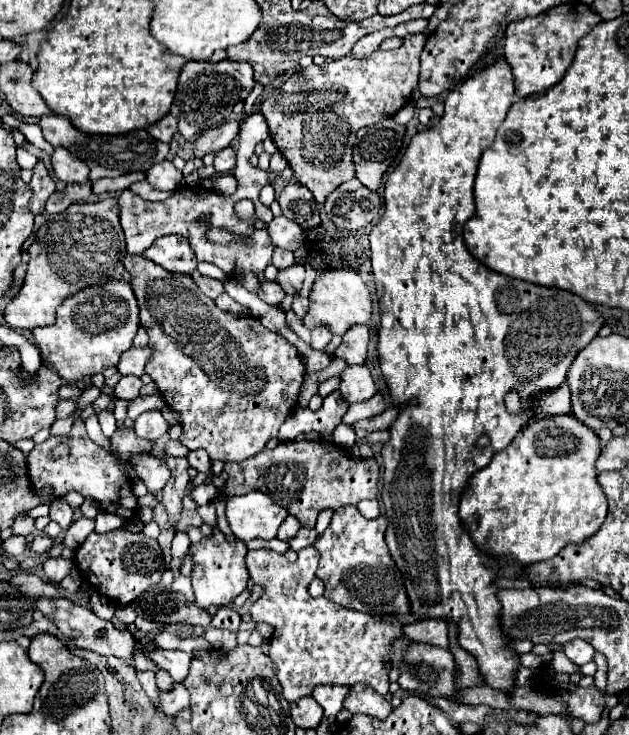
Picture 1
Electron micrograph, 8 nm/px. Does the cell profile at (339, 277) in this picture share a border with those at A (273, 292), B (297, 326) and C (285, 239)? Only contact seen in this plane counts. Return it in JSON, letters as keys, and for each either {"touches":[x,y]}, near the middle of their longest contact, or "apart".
{"A":"apart","B":{"touches":[305,325]},"C":"apart"}

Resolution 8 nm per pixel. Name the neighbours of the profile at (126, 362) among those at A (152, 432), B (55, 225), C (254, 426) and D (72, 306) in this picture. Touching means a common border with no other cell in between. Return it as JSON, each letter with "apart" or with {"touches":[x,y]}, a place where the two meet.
{"A":"apart","B":"apart","C":{"touches":[150,357]},"D":{"touches":[121,355]}}

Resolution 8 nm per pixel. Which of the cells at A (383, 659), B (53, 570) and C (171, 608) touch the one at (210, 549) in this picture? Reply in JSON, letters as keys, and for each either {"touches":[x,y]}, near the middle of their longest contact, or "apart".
{"A":{"touches":[247,566]},"B":"apart","C":{"touches":[200,607]}}

